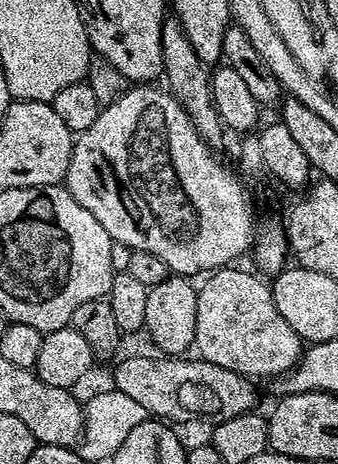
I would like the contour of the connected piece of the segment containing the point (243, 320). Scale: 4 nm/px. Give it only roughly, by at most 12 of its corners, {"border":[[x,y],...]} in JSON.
{"border":[[226,266],[197,288],[196,355],[284,377],[303,341],[260,275]]}

